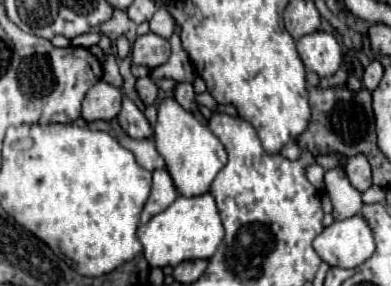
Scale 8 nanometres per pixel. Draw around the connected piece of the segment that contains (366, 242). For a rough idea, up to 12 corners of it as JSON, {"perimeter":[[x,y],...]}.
{"perimeter":[[367,218],[335,220],[313,240],[329,266],[357,268],[373,256]]}

